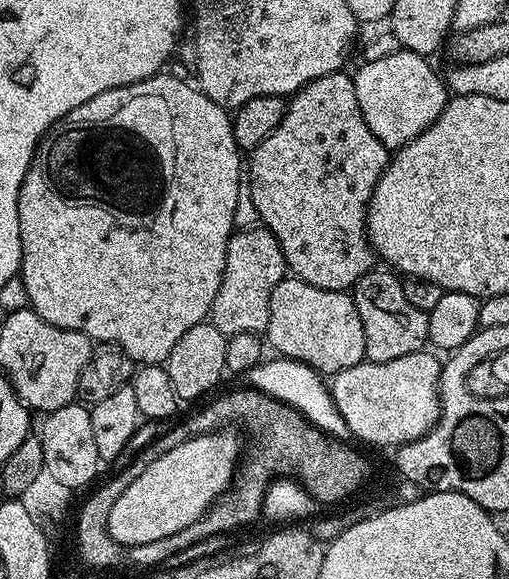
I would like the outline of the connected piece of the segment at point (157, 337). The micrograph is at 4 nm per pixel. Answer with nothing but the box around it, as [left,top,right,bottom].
[19,73,243,365]

